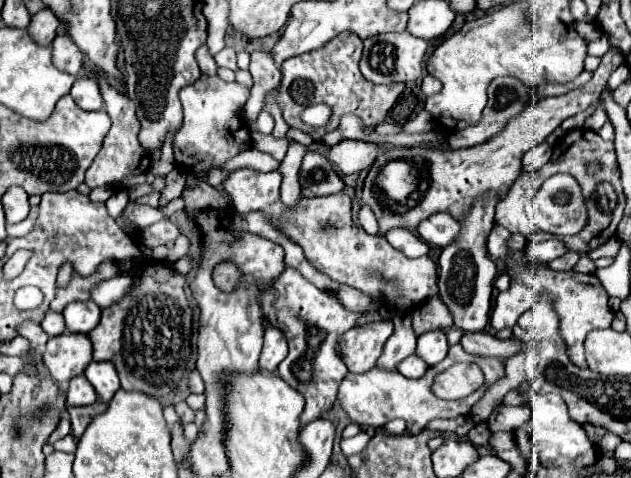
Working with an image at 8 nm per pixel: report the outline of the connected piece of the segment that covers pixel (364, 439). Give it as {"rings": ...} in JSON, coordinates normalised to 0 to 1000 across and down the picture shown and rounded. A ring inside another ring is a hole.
{"rings":[[[572,902],[569,910],[563,910],[563,914],[556,914],[556,918],[544,918],[544,923],[540,923],[540,944],[544,944],[547,956],[566,952],[566,948],[572,948],[572,944],[582,935],[585,923],[588,923],[588,914],[585,914],[578,902]]]}

